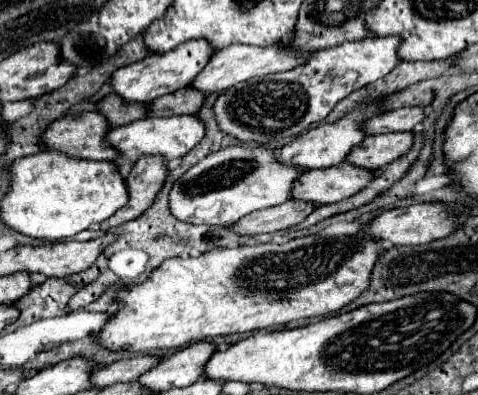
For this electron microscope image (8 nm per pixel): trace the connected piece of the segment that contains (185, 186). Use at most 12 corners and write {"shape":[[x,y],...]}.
{"shape":[[229,146],[173,184],[171,214],[229,226],[291,200],[303,170]]}

